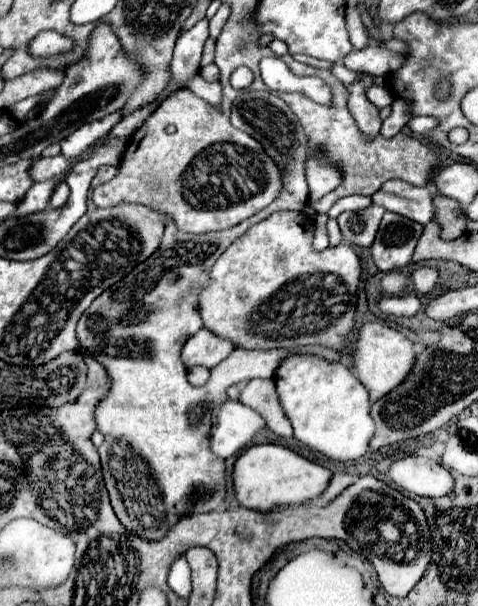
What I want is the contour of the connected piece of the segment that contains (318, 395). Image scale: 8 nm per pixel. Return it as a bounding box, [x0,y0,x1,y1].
[276,355,374,461]

